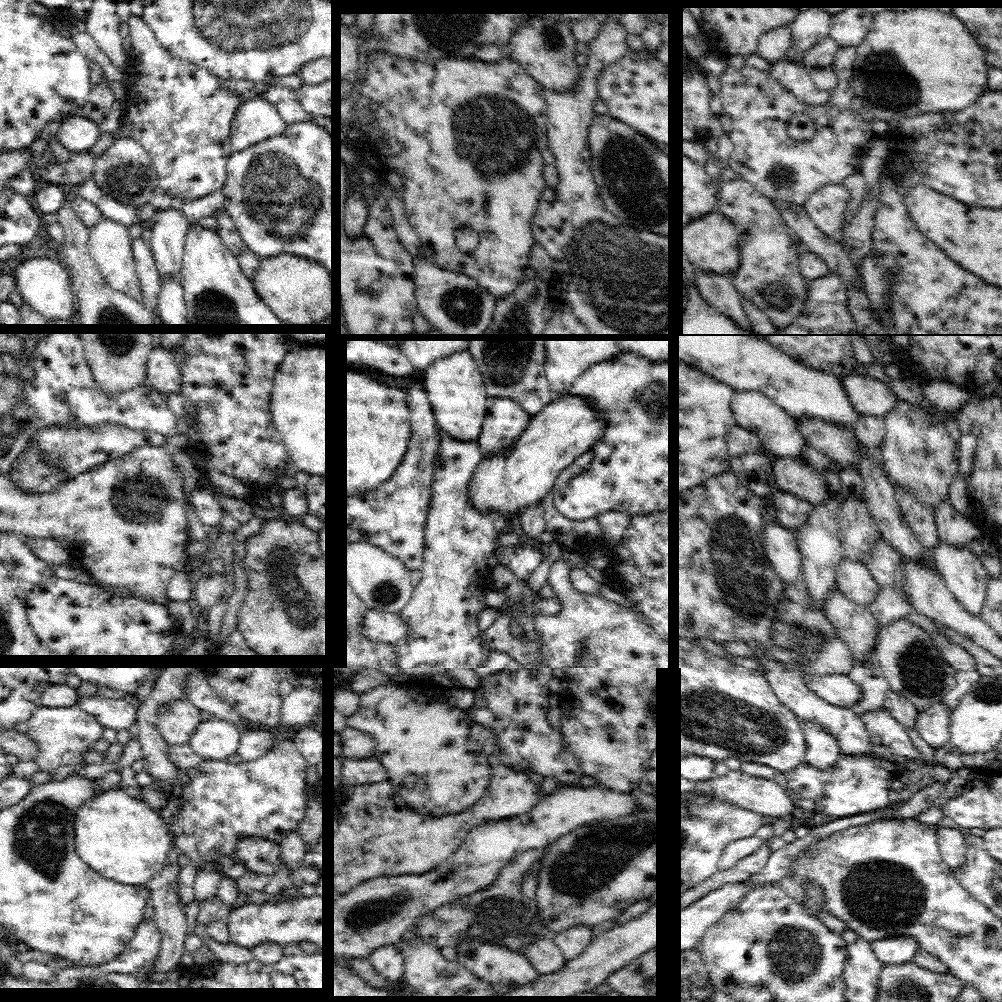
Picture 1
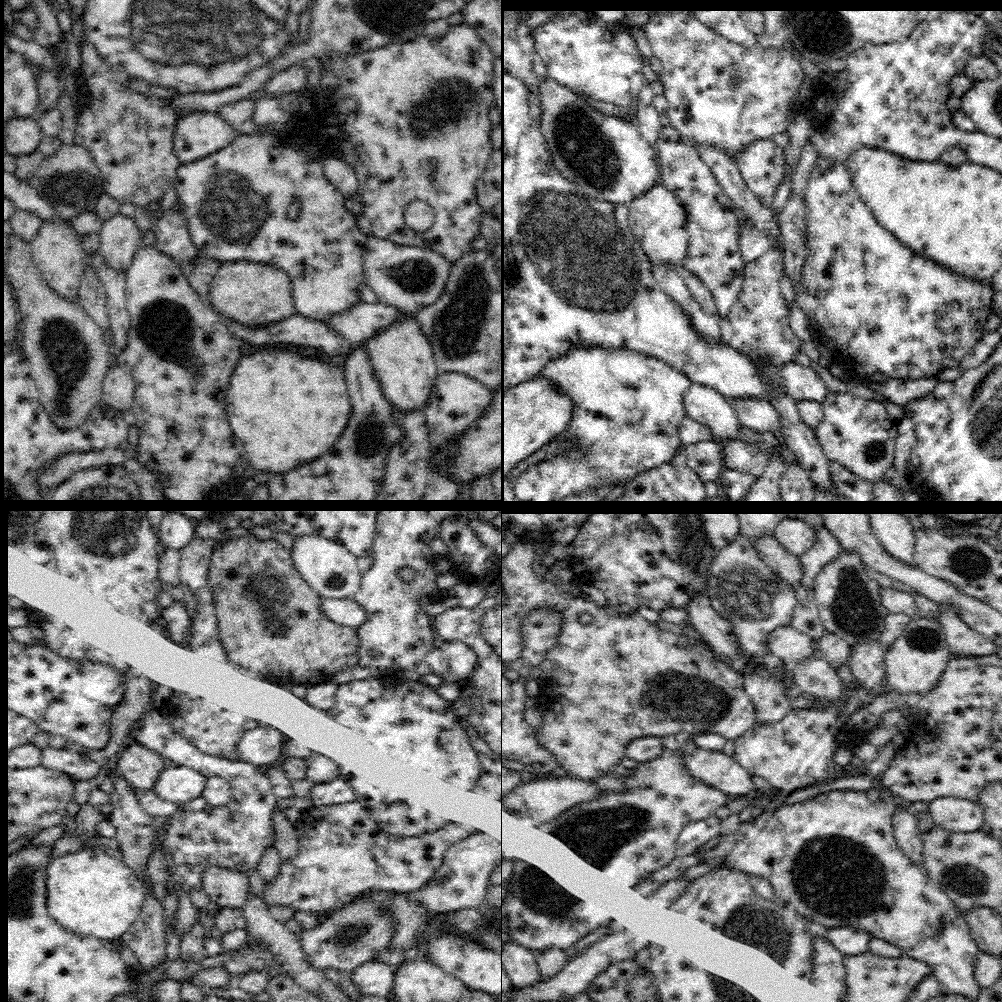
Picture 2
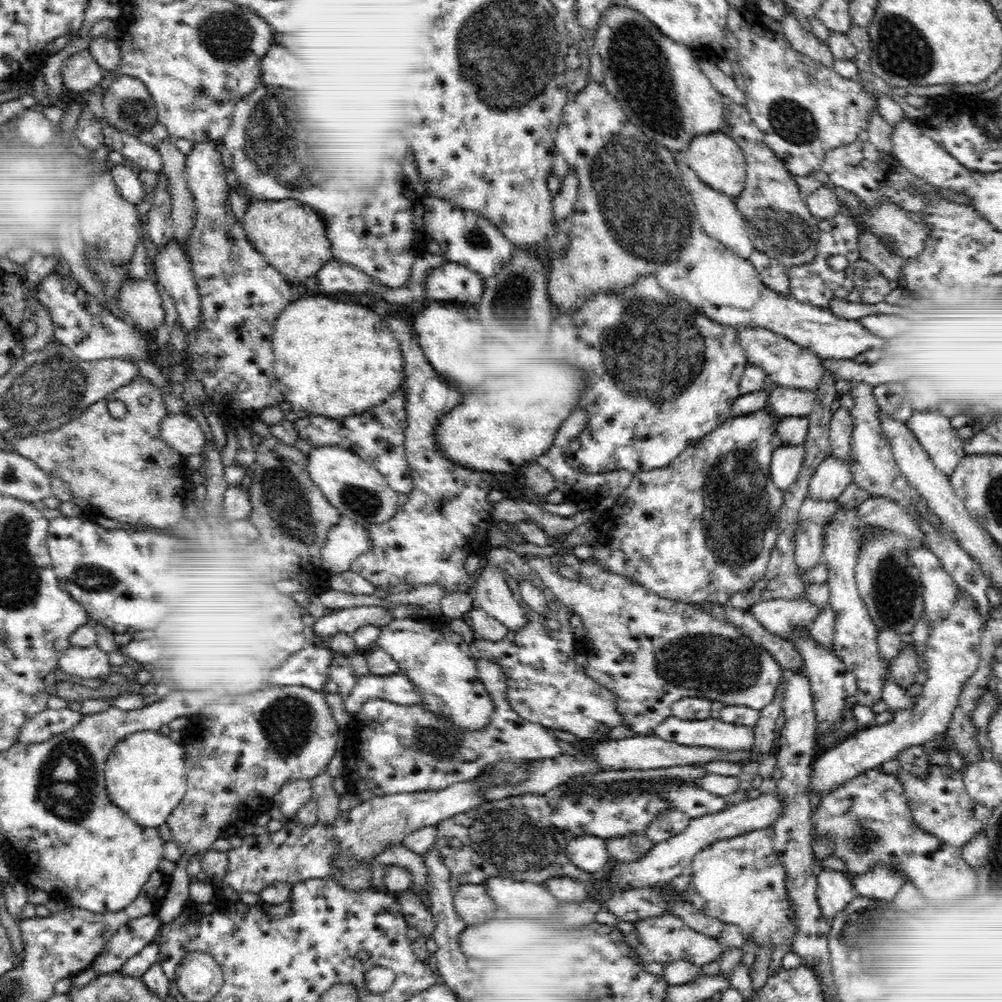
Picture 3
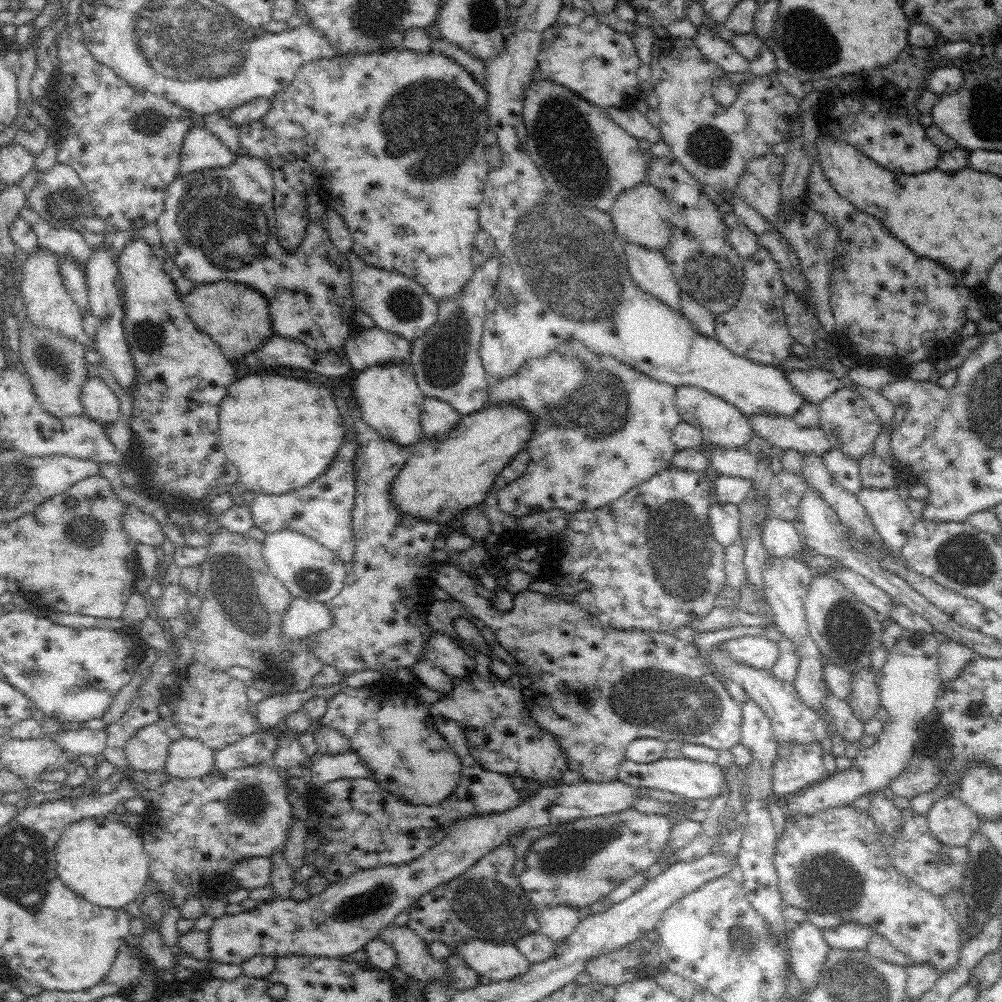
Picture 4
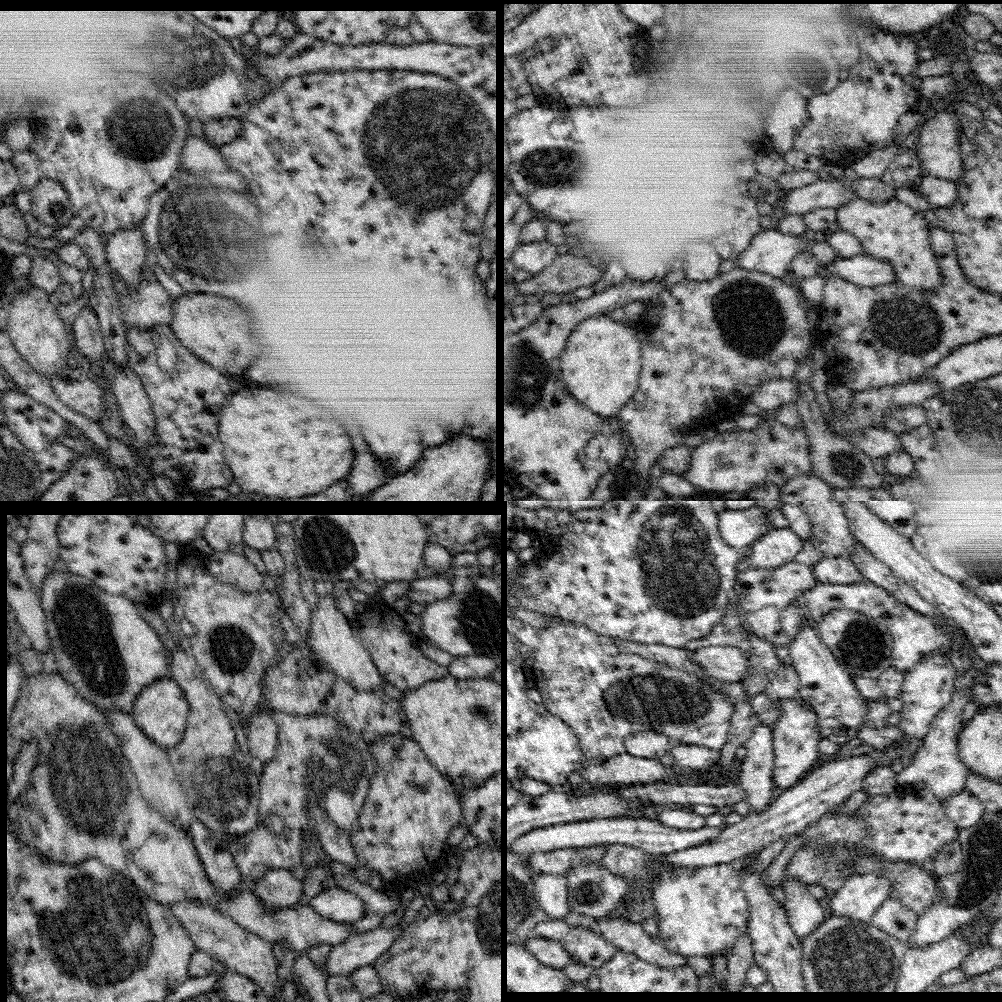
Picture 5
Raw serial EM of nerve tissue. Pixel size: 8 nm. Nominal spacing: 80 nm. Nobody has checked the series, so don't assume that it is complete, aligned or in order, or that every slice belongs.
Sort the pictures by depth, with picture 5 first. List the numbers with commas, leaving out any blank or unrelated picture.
5, 3, 4, 1, 2

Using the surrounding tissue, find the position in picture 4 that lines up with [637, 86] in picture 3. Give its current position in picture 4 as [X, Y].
[561, 155]

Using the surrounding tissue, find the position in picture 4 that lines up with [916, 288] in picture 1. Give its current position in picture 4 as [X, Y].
[845, 267]

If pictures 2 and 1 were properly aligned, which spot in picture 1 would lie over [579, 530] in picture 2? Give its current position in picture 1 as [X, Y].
[623, 542]

